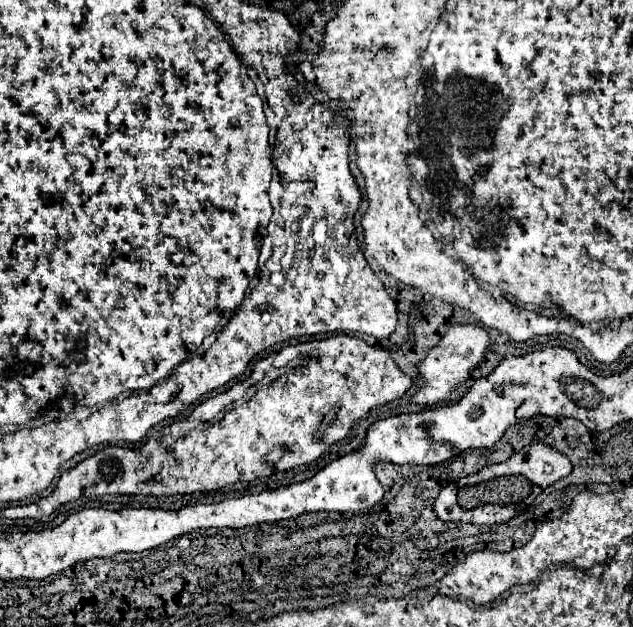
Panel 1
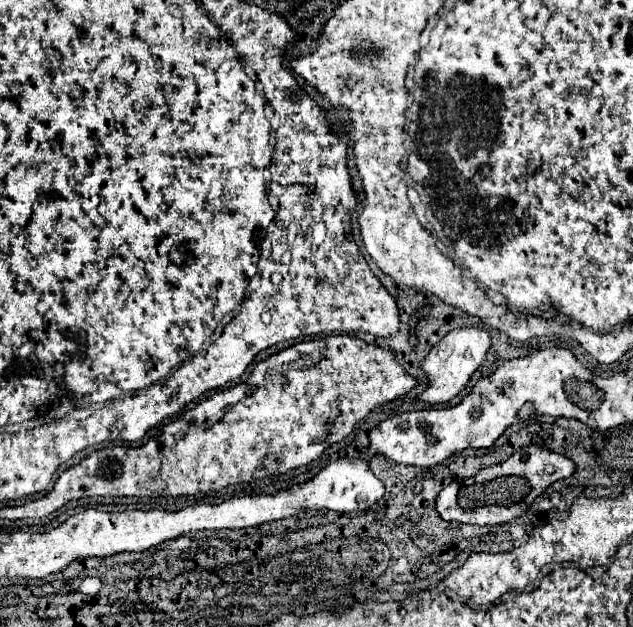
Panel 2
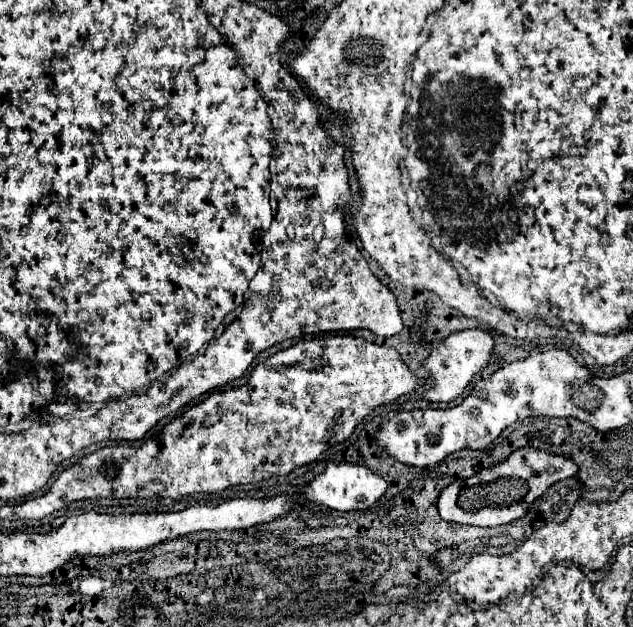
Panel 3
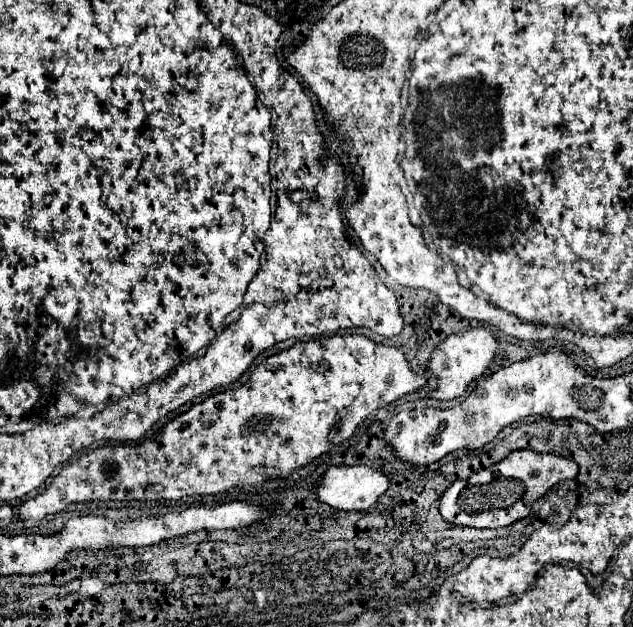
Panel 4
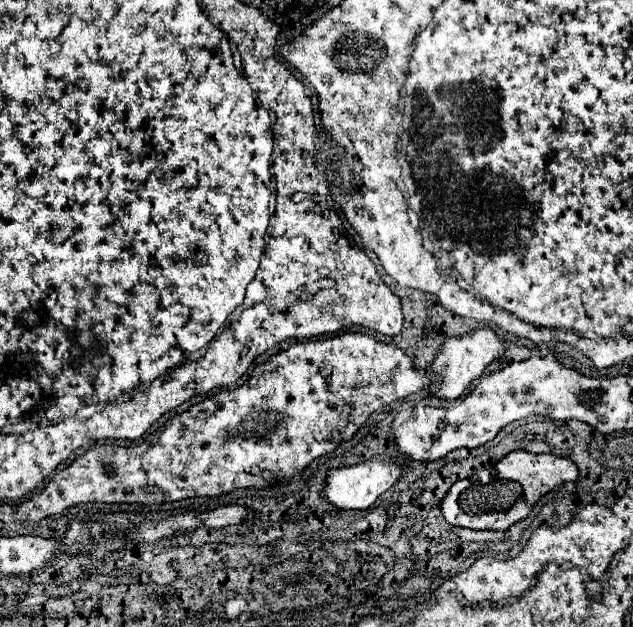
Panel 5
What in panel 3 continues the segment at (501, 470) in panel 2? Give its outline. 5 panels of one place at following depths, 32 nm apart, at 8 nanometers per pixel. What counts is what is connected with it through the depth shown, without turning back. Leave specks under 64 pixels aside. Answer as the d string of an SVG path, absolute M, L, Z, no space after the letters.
M520 448L494 468L484 468L472 478L454 480L438 498L438 512L444 520L468 526L504 526L526 516L532 502L552 484L576 476L578 466L564 456L546 454L536 448Z

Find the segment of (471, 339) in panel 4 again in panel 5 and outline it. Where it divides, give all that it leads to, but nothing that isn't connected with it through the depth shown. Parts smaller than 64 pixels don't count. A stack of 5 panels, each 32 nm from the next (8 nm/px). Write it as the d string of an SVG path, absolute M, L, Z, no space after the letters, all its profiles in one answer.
M480 328L480 330L470 332L468 336L446 340L442 346L442 352L434 358L434 364L432 364L432 370L442 376L442 386L434 396L444 398L444 400L460 398L464 390L470 386L470 382L480 378L486 366L502 354L504 354L504 338L498 336L492 328Z

